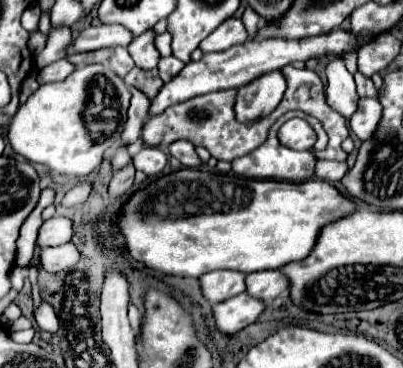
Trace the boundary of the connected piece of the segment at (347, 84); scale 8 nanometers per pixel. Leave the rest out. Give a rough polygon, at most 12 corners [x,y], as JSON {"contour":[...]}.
{"contour":[[342,58],[326,68],[326,100],[350,118],[358,106],[352,74]]}

